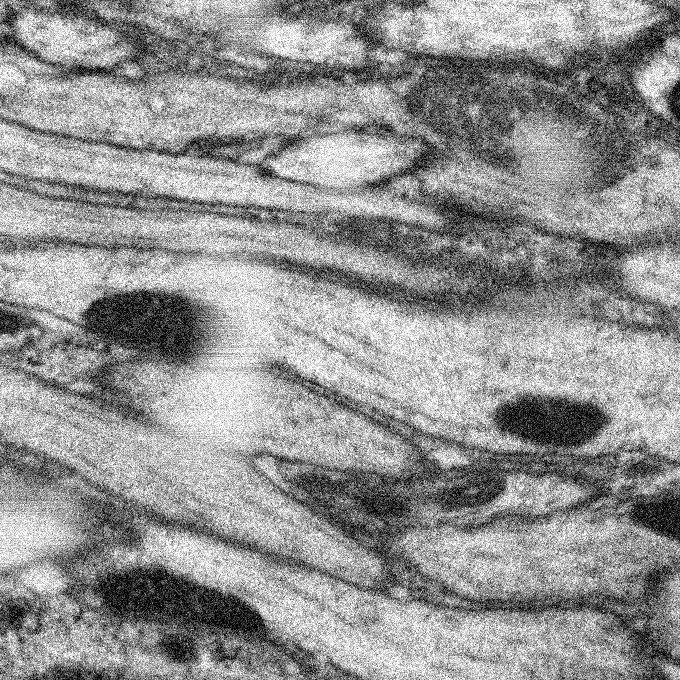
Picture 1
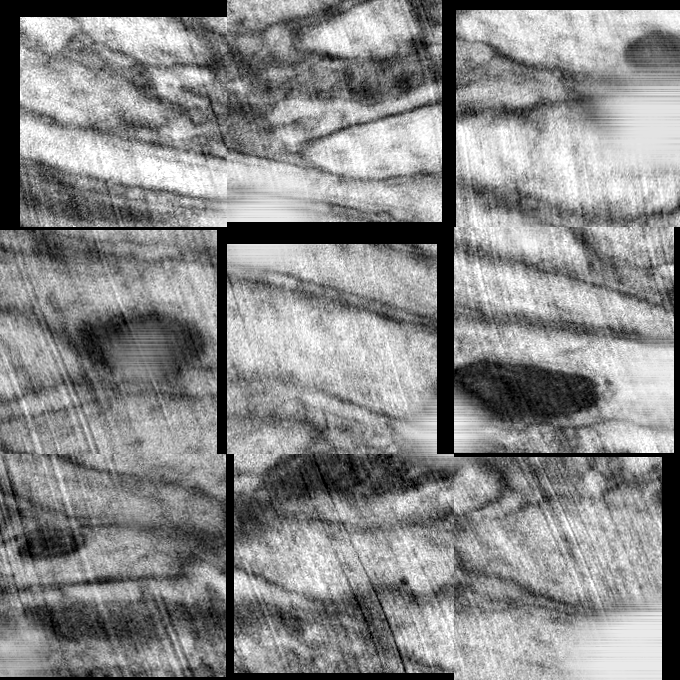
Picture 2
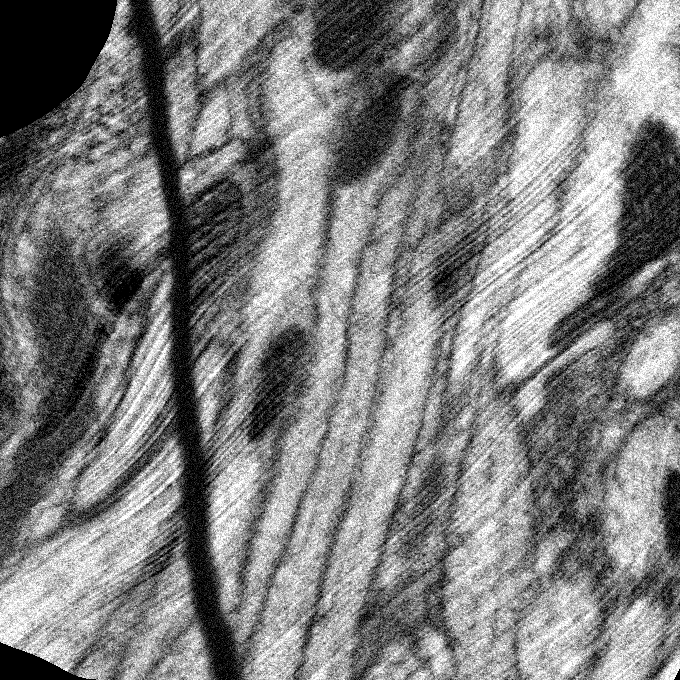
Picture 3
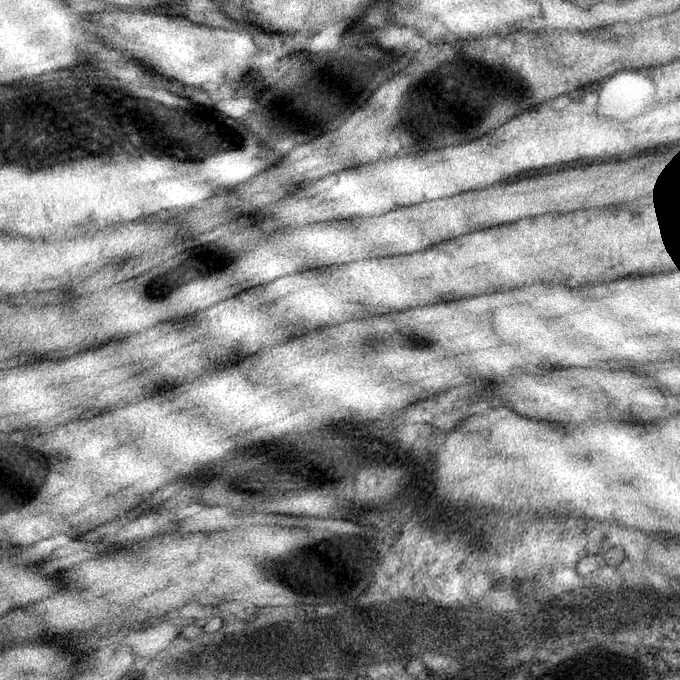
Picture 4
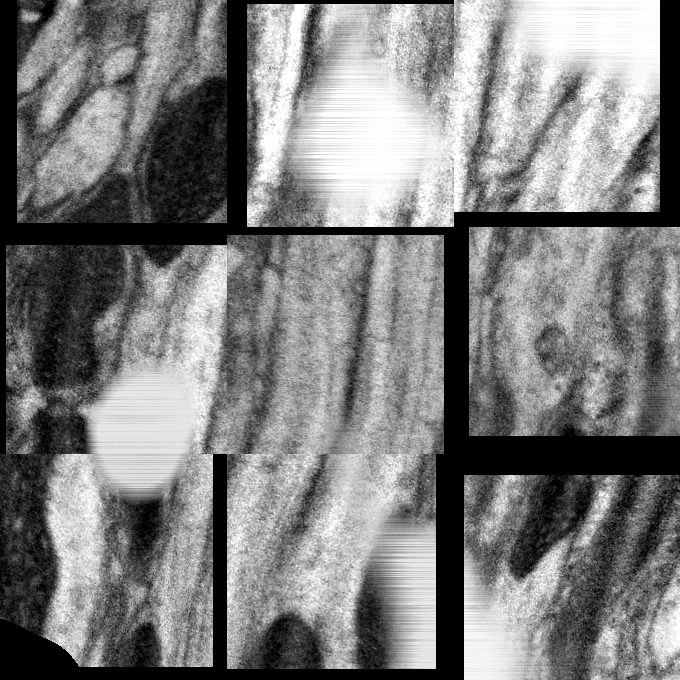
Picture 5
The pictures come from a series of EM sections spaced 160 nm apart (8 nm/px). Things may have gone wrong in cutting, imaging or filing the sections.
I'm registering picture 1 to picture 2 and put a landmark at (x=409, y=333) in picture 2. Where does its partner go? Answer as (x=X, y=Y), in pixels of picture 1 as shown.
(x=448, y=336)

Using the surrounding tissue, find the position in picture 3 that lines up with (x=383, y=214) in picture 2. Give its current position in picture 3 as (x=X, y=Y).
(x=455, y=326)

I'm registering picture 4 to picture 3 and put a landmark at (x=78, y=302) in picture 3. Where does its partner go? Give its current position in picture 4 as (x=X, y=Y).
(x=407, y=613)

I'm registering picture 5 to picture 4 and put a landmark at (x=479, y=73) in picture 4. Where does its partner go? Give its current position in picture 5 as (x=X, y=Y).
(x=193, y=116)

